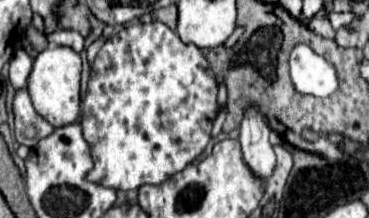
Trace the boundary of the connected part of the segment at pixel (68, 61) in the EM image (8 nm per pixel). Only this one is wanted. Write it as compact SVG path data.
M56 46L46 48L34 58L34 68L28 78L28 94L36 112L48 120L54 128L62 128L68 124L76 124L80 116L80 74L82 60L72 48Z

